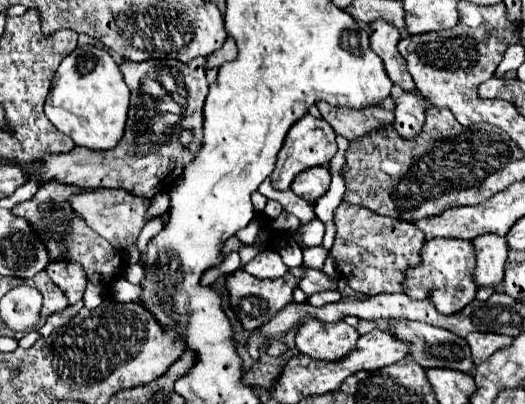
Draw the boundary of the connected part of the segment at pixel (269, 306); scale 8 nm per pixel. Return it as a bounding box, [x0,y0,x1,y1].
[225,269,299,331]

